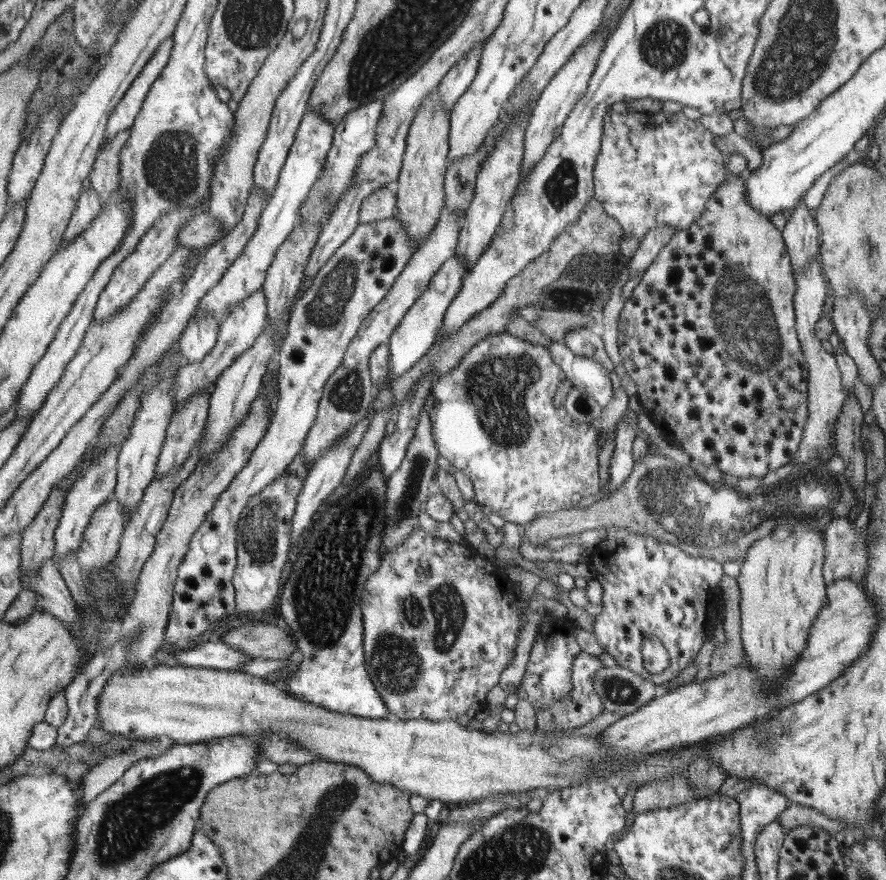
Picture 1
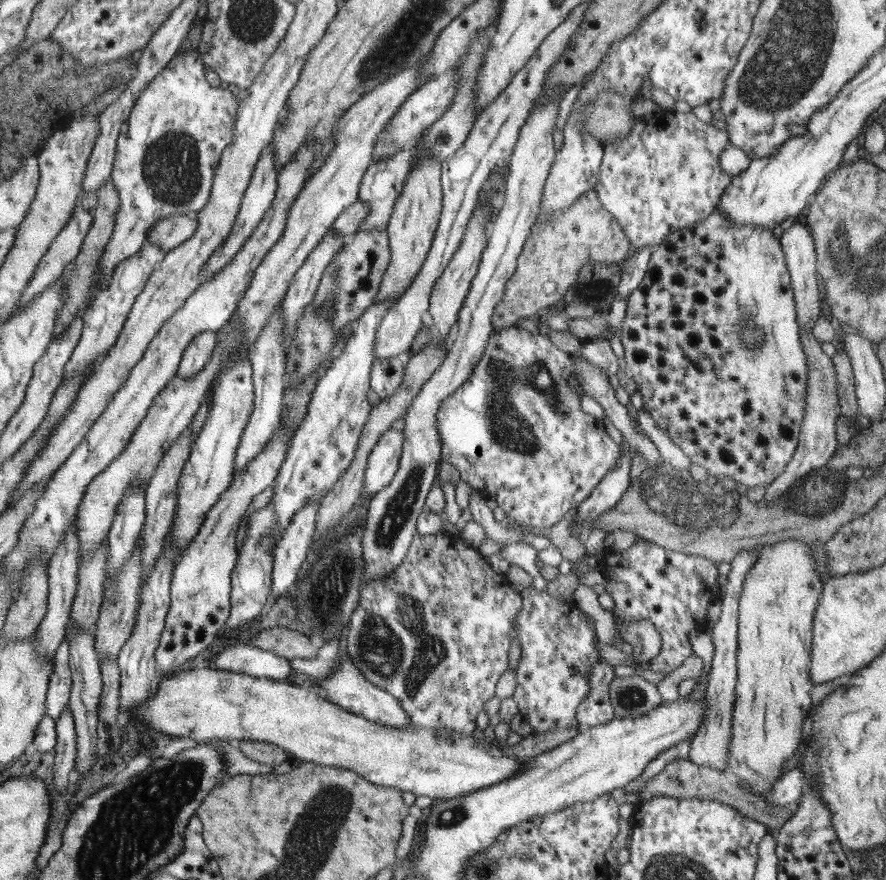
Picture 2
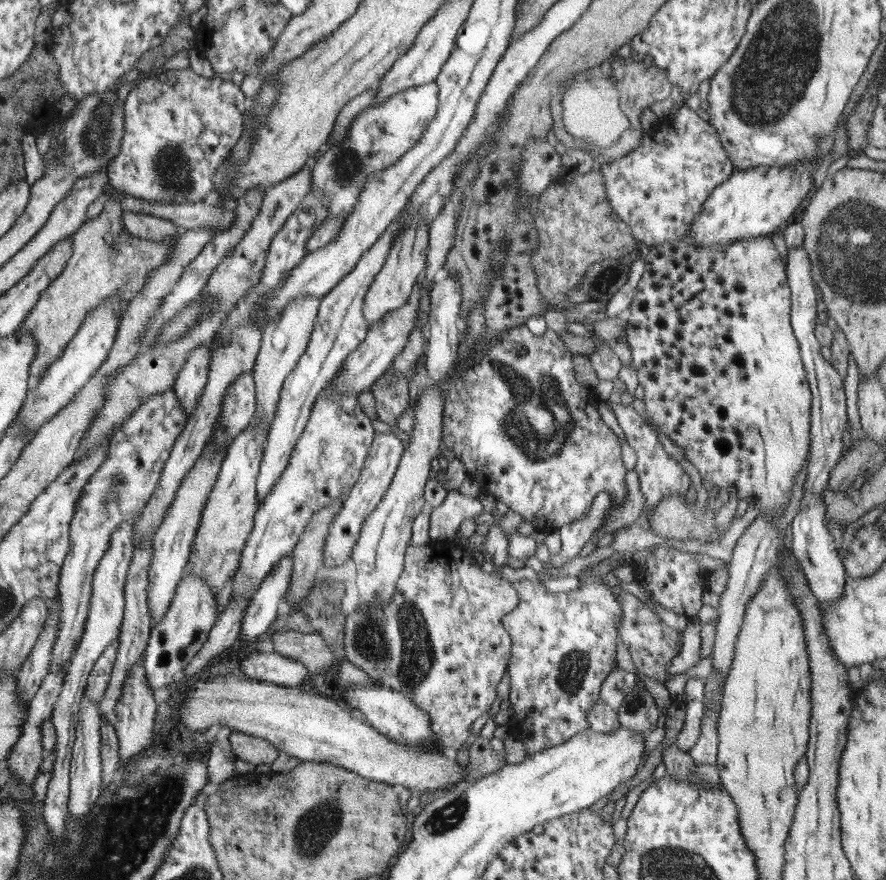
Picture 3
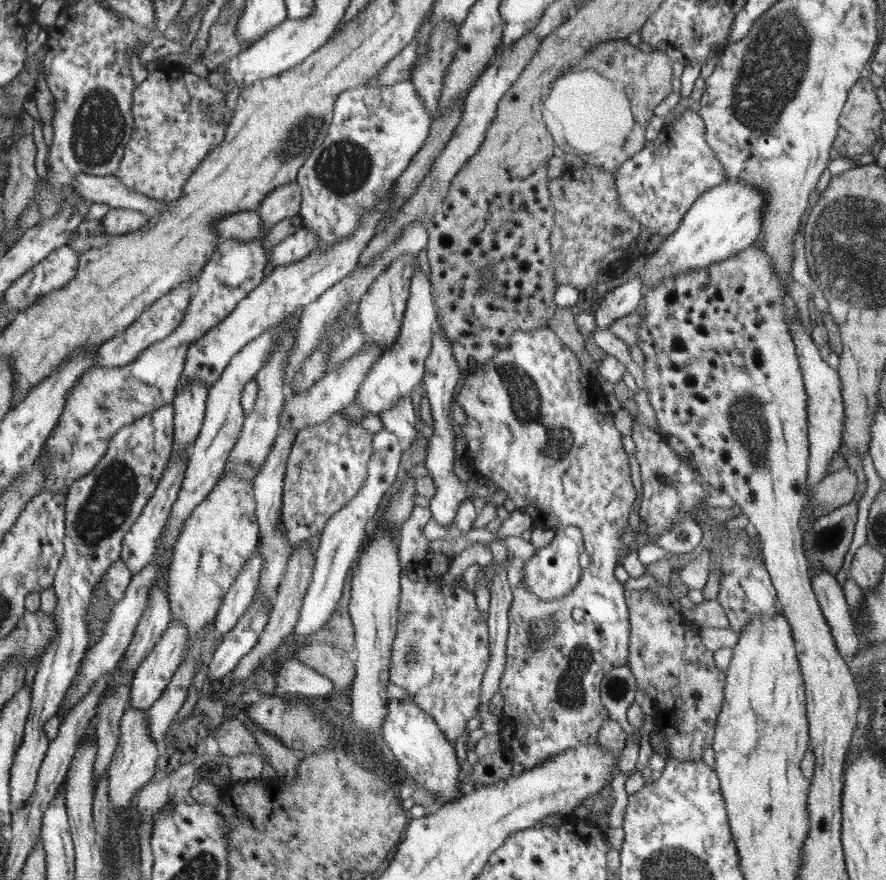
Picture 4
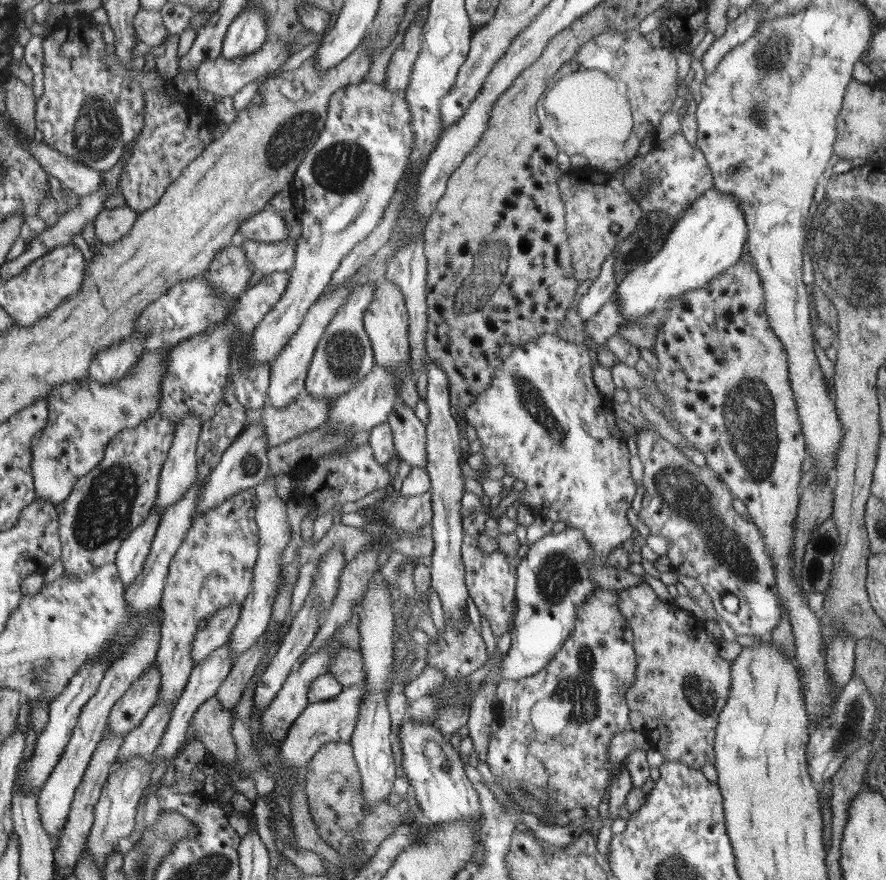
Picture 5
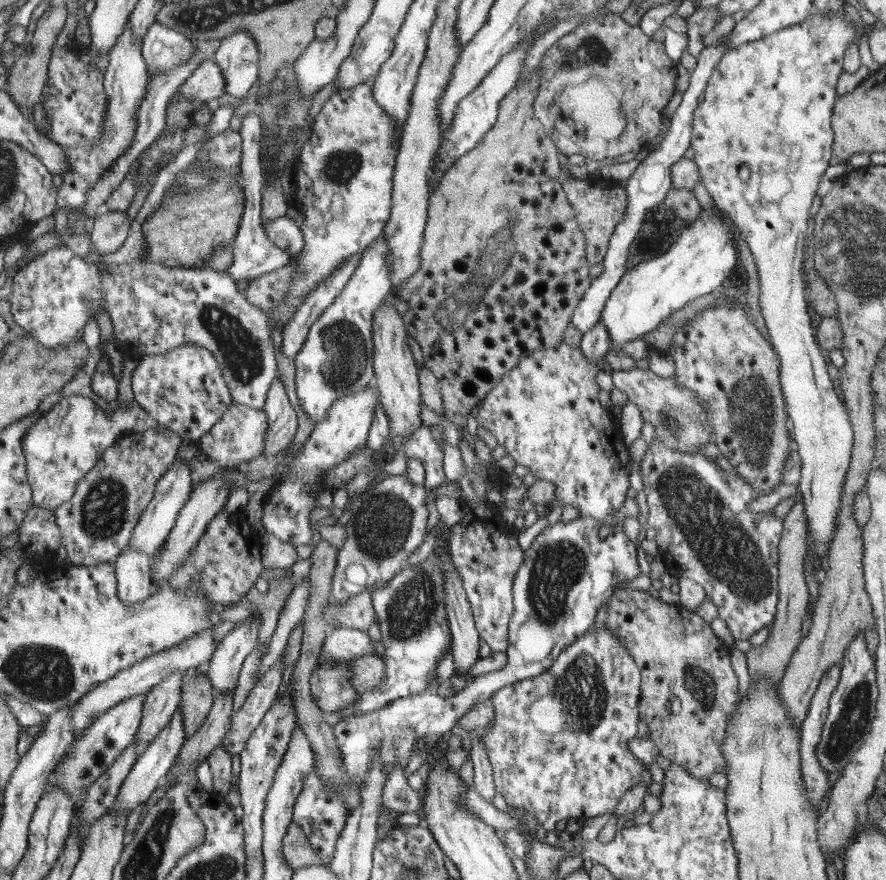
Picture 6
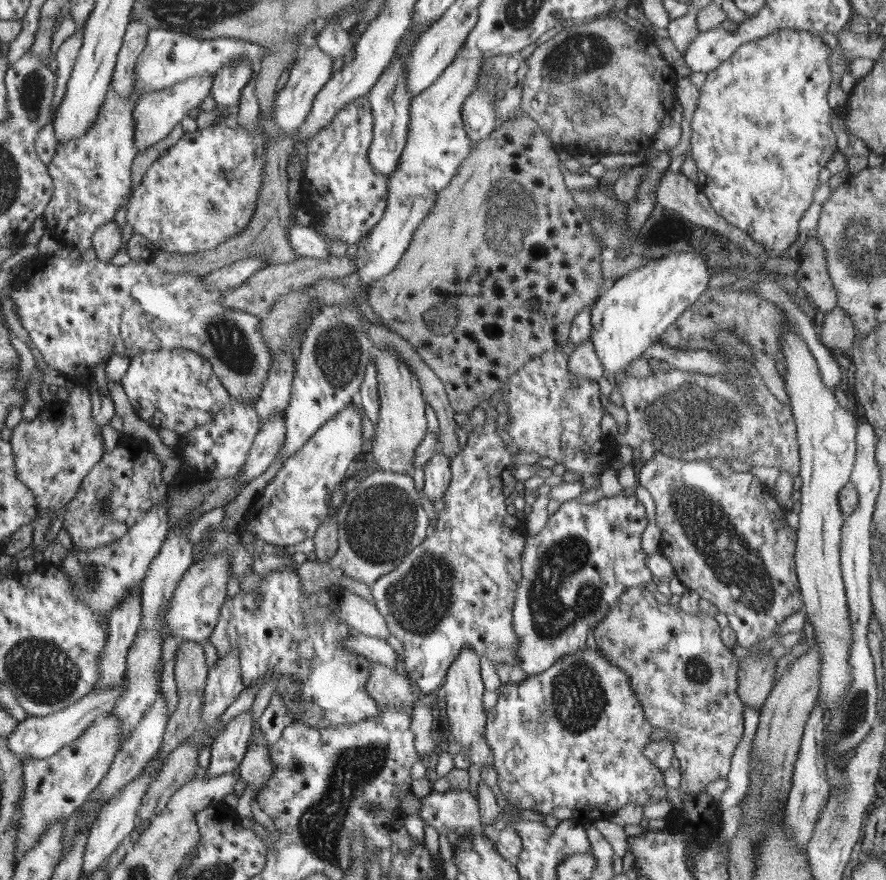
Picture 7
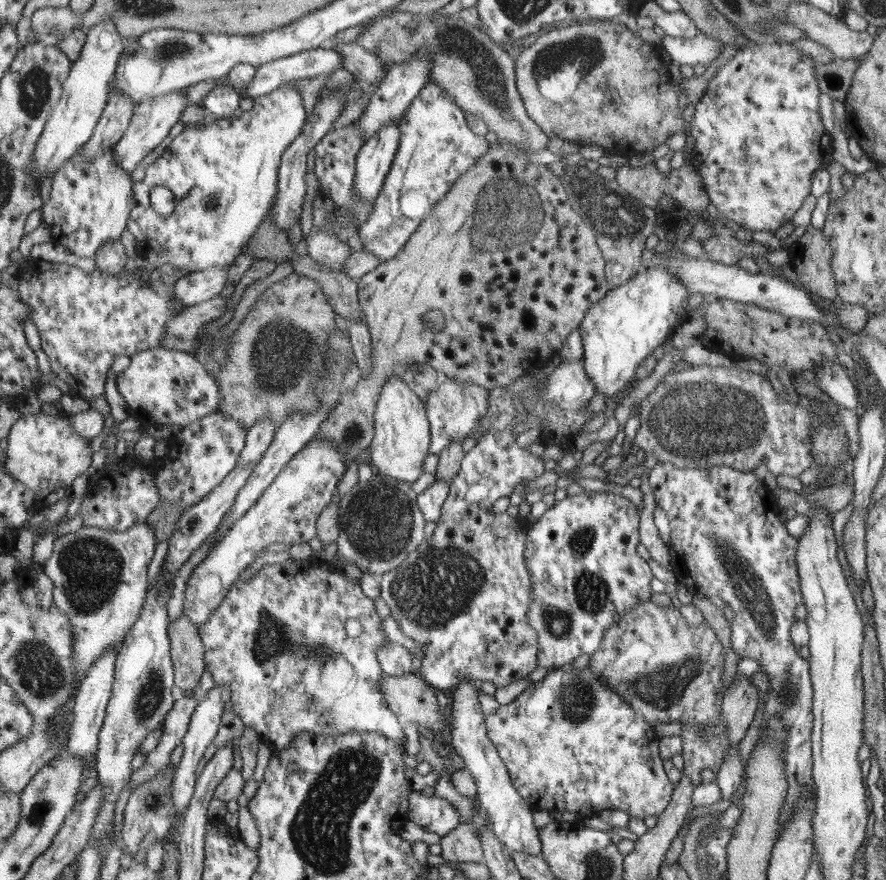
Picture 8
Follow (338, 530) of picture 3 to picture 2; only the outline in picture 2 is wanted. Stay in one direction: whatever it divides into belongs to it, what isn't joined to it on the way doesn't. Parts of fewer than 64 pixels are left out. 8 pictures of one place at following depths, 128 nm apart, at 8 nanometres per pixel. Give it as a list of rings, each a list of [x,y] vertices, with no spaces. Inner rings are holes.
[[[403,433],[384,434],[375,443],[365,466],[363,487],[358,498],[363,503],[368,503],[394,478],[403,449]]]

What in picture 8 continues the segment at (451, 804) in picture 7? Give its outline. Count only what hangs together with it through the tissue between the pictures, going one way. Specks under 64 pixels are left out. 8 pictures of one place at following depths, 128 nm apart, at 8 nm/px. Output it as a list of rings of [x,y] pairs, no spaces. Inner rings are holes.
[[[412,791],[410,801],[410,820],[439,834],[441,838],[460,825],[456,809],[447,800],[435,794],[428,797],[422,795],[421,791]]]

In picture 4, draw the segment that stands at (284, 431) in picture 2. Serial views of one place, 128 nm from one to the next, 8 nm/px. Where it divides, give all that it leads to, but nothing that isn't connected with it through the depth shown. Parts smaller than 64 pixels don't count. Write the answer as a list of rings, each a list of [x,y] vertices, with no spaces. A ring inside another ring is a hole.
[[[171,620],[170,626],[164,631],[162,639],[156,645],[155,650],[145,658],[139,669],[133,675],[131,680],[130,690],[130,707],[140,709],[140,711],[149,711],[154,702],[164,693],[168,683],[172,680],[172,675],[176,669],[182,664],[181,660],[186,656],[188,646],[188,631],[184,623],[178,623],[176,620]]]

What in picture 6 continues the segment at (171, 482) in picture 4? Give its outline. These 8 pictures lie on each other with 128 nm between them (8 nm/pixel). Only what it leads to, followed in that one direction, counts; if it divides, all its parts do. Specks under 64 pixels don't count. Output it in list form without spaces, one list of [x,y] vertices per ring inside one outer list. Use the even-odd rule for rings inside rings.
[[[129,544],[114,562],[115,576],[118,580],[116,588],[119,592],[120,601],[124,603],[124,606],[130,607],[132,605],[140,605],[140,603],[146,601],[146,599],[151,597],[156,593],[156,590],[158,590],[158,588],[152,584],[151,562],[151,556],[148,556],[139,550],[133,550]]]

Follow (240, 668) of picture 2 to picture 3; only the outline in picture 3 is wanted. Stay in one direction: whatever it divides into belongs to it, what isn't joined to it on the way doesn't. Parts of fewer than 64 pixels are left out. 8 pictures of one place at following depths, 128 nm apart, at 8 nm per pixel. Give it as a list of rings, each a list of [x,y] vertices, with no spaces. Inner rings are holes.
[[[276,650],[268,654],[250,654],[242,662],[242,672],[250,678],[288,688],[302,689],[302,684],[310,678],[309,670],[301,662],[286,658]]]

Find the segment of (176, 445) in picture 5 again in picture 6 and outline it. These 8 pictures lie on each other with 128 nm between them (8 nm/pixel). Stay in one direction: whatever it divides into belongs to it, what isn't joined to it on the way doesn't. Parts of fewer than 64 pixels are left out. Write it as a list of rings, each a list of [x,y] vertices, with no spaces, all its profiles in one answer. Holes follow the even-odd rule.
[[[179,457],[175,459],[173,465],[167,470],[167,473],[157,482],[156,490],[150,504],[144,509],[138,524],[132,533],[129,546],[133,550],[144,552],[148,556],[154,556],[157,548],[167,540],[171,530],[175,528],[176,517],[179,516],[180,510],[189,499],[194,486],[192,486],[192,477],[190,477],[190,468],[180,461]]]

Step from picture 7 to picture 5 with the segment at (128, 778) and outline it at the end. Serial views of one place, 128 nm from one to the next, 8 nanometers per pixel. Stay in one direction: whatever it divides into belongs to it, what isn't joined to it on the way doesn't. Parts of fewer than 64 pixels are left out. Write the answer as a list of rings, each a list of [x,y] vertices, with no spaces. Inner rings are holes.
[[[248,489],[231,496],[220,506],[197,514],[192,522],[183,544],[172,558],[161,602],[162,640],[156,660],[162,678],[160,703],[176,701],[187,686],[194,668],[190,646],[198,634],[201,620],[210,619],[219,609],[246,601],[255,578],[256,562],[259,561],[256,542],[259,528],[256,528],[254,502]]]

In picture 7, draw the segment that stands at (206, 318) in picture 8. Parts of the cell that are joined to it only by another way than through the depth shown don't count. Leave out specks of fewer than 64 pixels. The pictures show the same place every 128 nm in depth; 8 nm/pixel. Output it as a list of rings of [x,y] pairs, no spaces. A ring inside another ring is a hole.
[[[331,254],[326,258],[303,258],[299,256],[296,260],[290,262],[264,266],[250,278],[247,278],[238,288],[226,289],[218,301],[224,309],[231,309],[240,313],[248,312],[262,320],[272,308],[272,305],[279,301],[279,298],[284,294],[313,285],[315,280],[318,279],[341,279],[345,276],[352,276],[352,274],[358,274],[358,270],[357,256],[344,255],[337,257]]]

